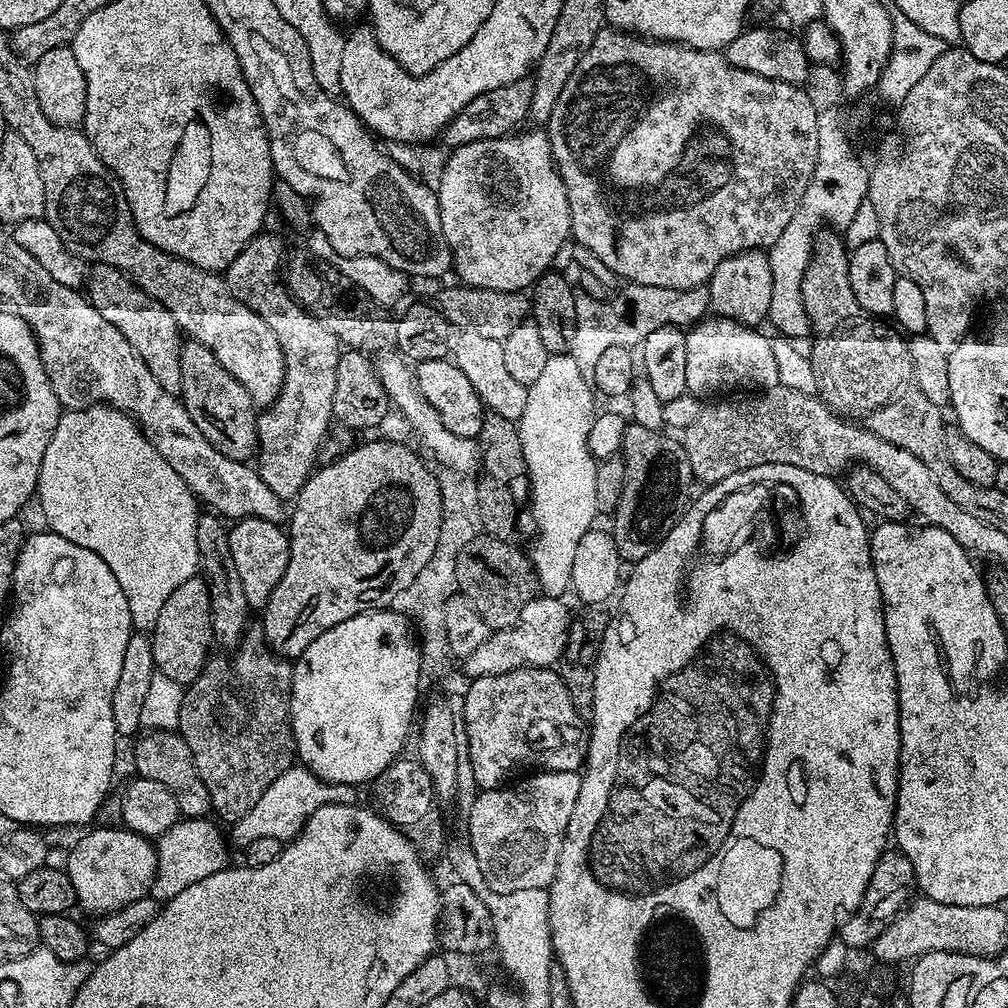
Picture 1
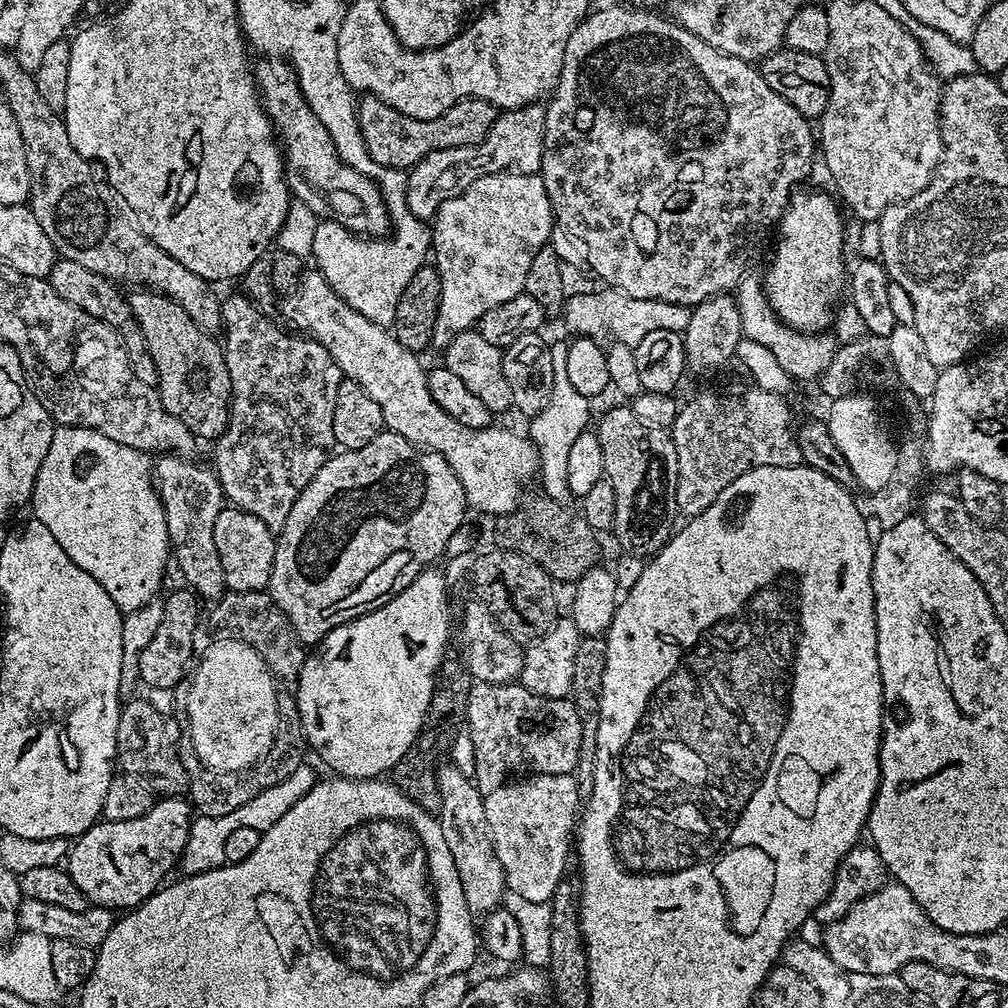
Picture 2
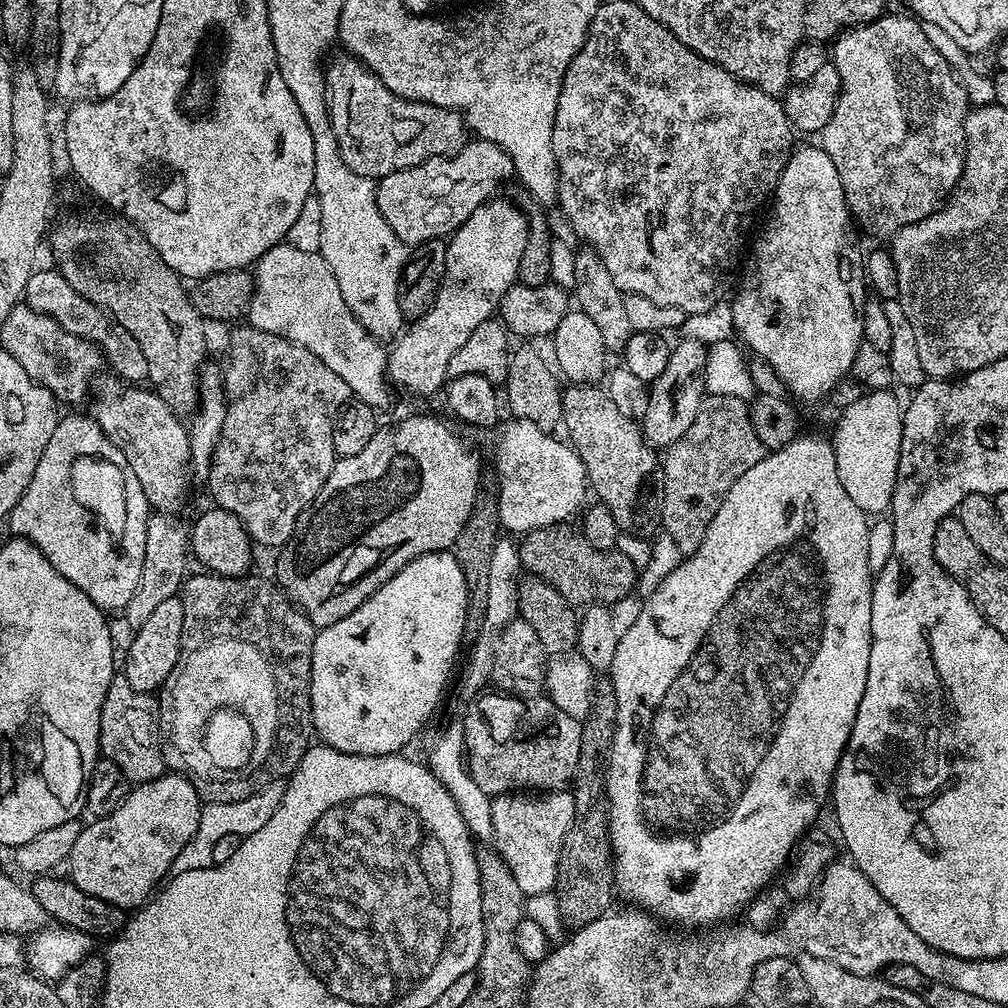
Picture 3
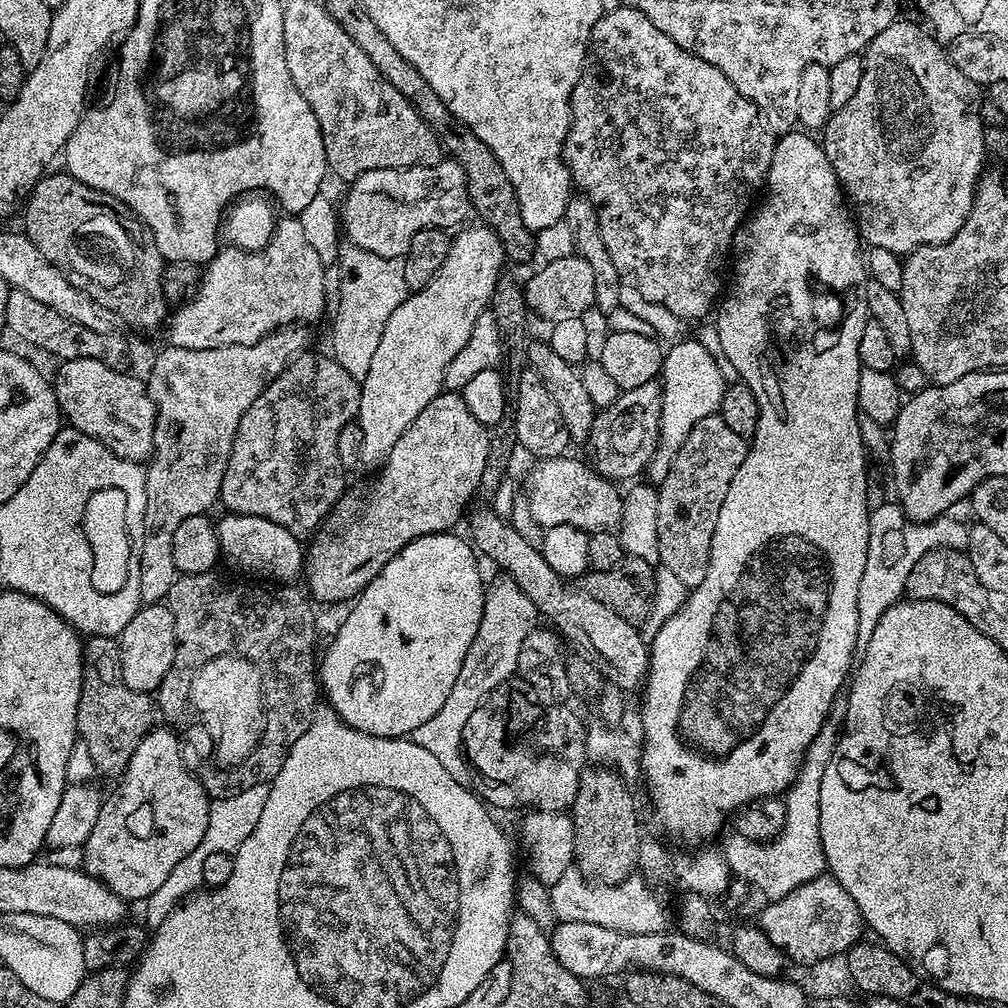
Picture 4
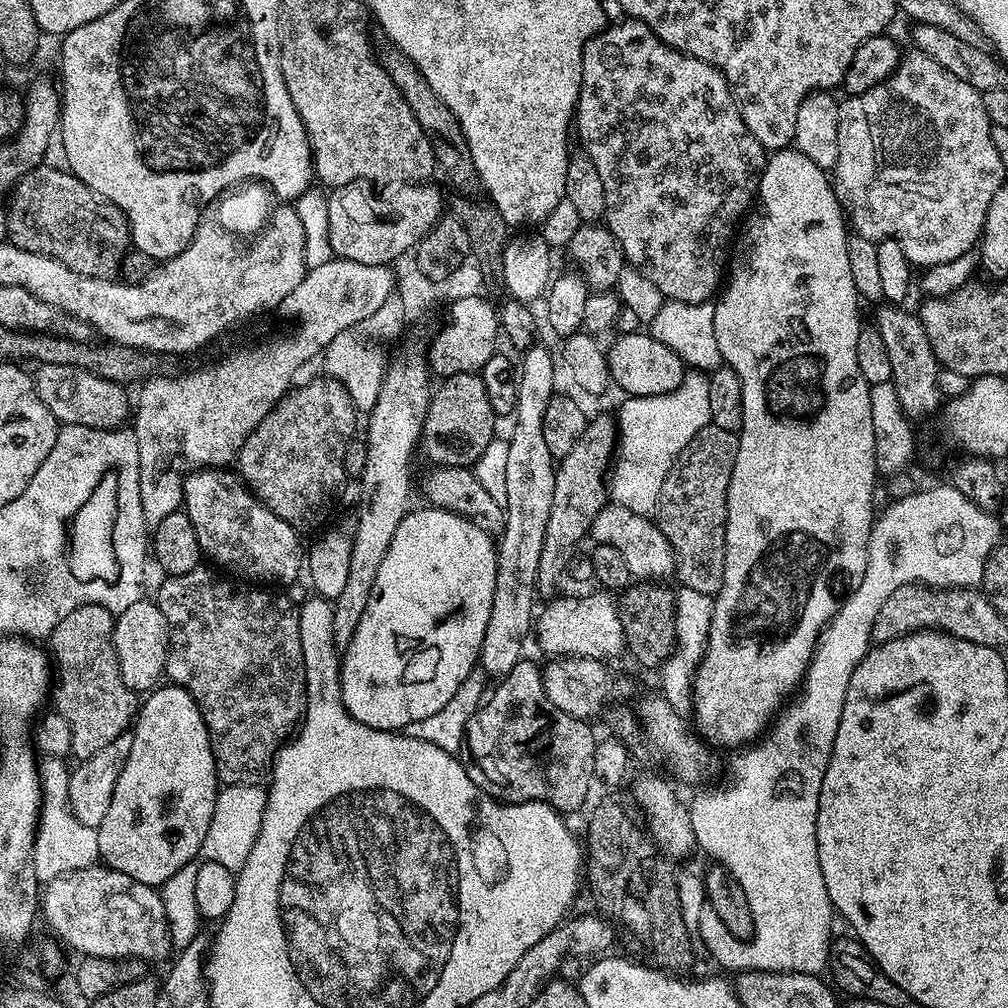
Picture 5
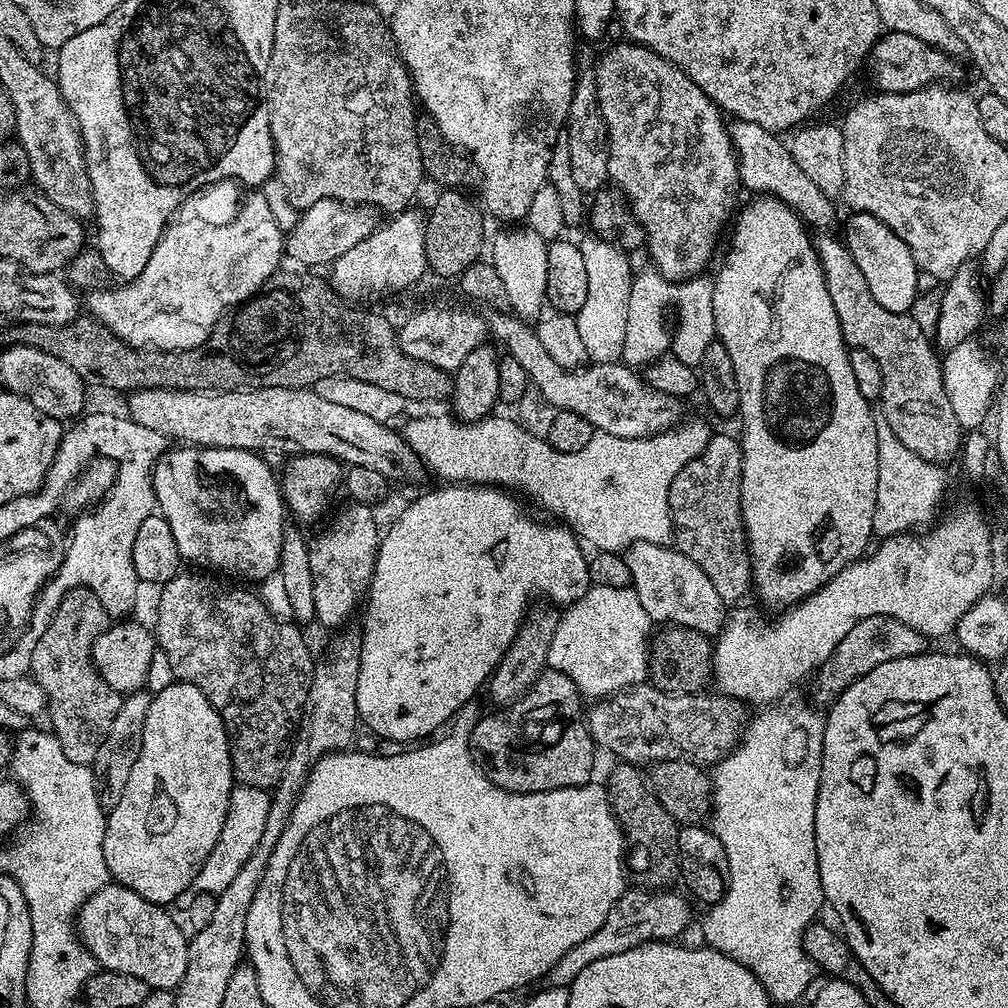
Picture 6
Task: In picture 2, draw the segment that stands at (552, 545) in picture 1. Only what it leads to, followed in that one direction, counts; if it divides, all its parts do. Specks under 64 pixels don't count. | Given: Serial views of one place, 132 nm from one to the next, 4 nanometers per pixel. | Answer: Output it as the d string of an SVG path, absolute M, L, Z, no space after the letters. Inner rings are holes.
M568 344L551 345L552 361L554 362L554 390L550 394L550 402L542 406L540 413L531 417L532 424L526 429L526 435L536 446L536 451L540 454L539 479L544 479L543 495L549 496L552 500L561 502L569 499L570 493L567 486L566 460L570 453L570 446L578 438L580 432L589 427L588 424L588 404L589 397L578 394L574 390L574 385L570 383L570 378L566 376L566 354L568 353Z

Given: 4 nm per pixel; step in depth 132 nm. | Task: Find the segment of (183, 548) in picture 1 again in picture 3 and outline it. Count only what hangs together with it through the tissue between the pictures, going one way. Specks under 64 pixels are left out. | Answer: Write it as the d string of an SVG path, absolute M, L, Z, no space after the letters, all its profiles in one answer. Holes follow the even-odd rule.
M64 416L57 419L54 434L50 434L50 442L46 442L46 450L42 450L42 458L38 458L38 466L34 470L34 478L30 478L30 486L18 498L14 510L6 518L6 524L13 528L15 535L21 540L29 540L44 557L82 594L86 594L99 608L105 610L123 610L130 602L130 594L134 594L134 586L138 586L138 574L142 574L142 558L146 554L146 526L150 515L150 505L138 478L128 476L124 484L128 484L128 500L96 500L96 462L112 462L116 470L130 470L130 462L110 442L110 438L98 427L95 419L88 416Z

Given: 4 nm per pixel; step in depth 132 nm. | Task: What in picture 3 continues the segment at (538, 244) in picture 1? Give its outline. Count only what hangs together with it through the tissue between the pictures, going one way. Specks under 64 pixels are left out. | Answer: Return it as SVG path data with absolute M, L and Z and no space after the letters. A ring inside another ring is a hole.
M493 198L466 218L447 241L444 280L436 303L425 316L413 319L401 331L388 353L388 378L416 396L432 396L449 379L450 358L482 322L497 315L506 290L517 283L522 250L526 250L528 217L512 204Z

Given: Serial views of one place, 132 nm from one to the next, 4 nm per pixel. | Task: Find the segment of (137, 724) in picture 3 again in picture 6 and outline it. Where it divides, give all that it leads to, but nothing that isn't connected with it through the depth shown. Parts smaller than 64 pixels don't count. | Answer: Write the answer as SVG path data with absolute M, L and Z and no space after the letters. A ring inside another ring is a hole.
M72 588L58 606L58 610L52 615L50 626L38 638L38 642L32 651L32 666L30 675L33 680L42 686L42 690L48 696L46 716L52 719L51 731L56 733L58 742L62 742L62 750L70 762L91 765L98 754L98 746L106 738L114 718L118 715L118 706L122 699L121 693L115 692L108 686L103 678L96 672L92 661L92 647L94 642L110 627L110 617L106 606L100 598L89 591L88 588Z

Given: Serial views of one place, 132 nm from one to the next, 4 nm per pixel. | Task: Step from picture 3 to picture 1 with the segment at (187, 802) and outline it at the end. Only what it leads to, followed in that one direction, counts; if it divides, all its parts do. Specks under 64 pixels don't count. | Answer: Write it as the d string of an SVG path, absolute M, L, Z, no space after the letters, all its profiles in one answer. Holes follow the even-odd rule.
M124 826L118 828L96 828L88 832L72 848L68 856L66 871L70 882L74 882L76 903L82 909L93 912L99 918L107 912L122 910L130 902L149 895L156 876L156 850L153 841L140 836Z

